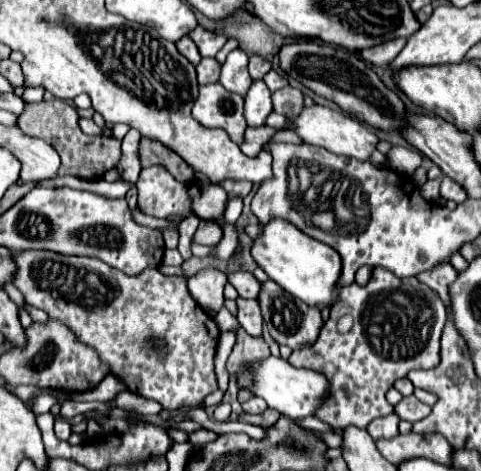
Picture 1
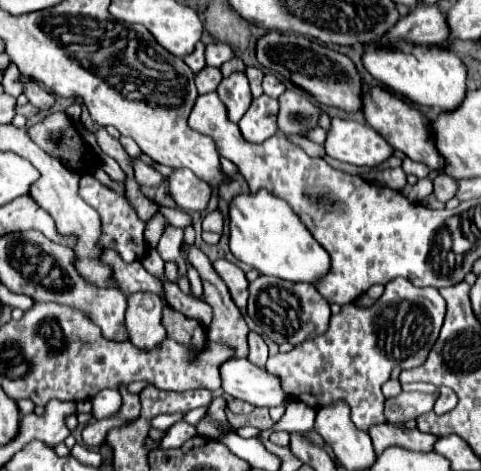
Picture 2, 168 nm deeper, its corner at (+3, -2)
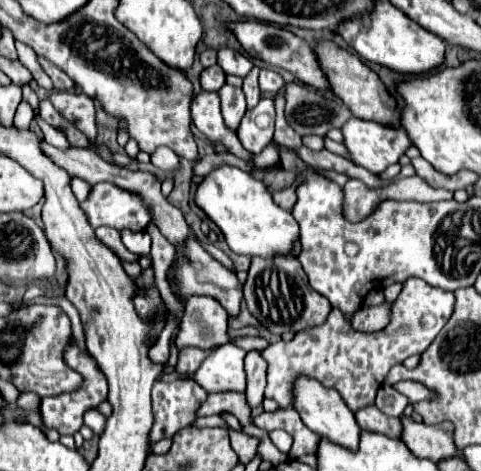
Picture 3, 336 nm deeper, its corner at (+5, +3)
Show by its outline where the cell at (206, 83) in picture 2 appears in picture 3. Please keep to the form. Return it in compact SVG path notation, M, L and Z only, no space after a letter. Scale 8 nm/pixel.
M215 64L201 72L201 88L209 92L217 92L225 84L225 72Z

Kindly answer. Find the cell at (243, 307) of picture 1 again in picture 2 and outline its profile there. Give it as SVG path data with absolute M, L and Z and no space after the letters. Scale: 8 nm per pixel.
M253 331L249 333L249 355L247 355L247 359L251 363L255 363L257 367L261 367L261 369L267 363L267 345L265 345L263 337L253 333Z

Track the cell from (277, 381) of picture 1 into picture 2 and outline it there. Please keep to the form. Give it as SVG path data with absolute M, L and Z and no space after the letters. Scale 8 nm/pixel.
M233 357L225 361L221 365L221 387L227 395L255 407L277 407L289 401L285 391L281 391L279 379L249 363L249 359Z

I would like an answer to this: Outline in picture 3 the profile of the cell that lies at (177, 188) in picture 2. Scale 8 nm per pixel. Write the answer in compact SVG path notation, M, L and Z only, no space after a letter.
M159 148L151 154L151 164L169 172L177 172L179 170L179 156L169 150L169 148Z

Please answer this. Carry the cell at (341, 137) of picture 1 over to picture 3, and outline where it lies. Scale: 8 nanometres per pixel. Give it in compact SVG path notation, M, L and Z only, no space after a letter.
M355 116L347 120L347 126L343 126L341 132L351 162L373 174L381 174L387 166L395 164L411 144L405 130L393 130L379 122L359 120Z

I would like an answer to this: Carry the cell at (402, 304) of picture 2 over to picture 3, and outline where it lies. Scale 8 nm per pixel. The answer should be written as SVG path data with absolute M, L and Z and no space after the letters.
M411 276L411 278L407 278L403 282L403 290L401 290L401 294L397 296L397 300L391 306L389 324L383 330L377 330L377 332L359 332L359 330L353 330L351 324L347 322L347 318L343 316L343 312L333 308L331 314L329 314L329 318L327 318L327 322L323 326L297 332L291 342L283 342L281 340L277 344L267 346L267 350L263 350L263 358L269 364L267 366L265 398L273 398L275 402L279 402L279 408L289 408L293 404L293 384L295 384L295 380L299 376L309 376L309 378L319 380L327 388L335 388L343 396L343 400L351 408L351 412L361 410L367 404L371 406L375 402L375 394L377 394L379 386L383 384L387 372L395 364L401 364L407 356L423 354L427 350L427 346L435 340L435 336L439 334L439 330L449 320L449 316L453 312L453 304L455 304L453 292L431 288L421 278L413 278Z

